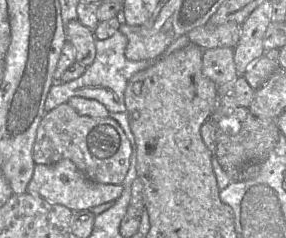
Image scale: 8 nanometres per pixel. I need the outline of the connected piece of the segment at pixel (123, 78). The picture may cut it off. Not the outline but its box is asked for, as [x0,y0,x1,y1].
[45,30,190,113]

